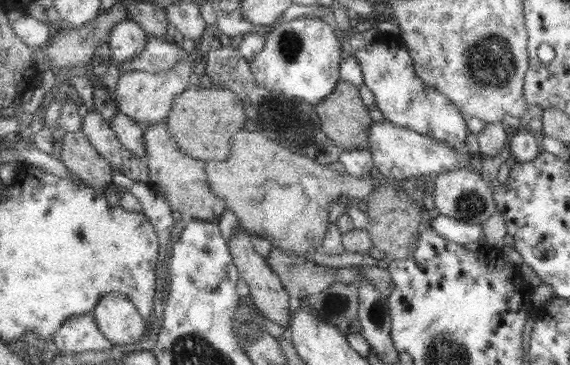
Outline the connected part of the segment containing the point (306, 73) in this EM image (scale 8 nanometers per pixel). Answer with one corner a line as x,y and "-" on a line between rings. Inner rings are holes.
306,16
278,22
268,29
265,48
250,63
261,86
304,99
307,104
318,105
334,92
342,80
341,54
341,44
331,27
319,18

